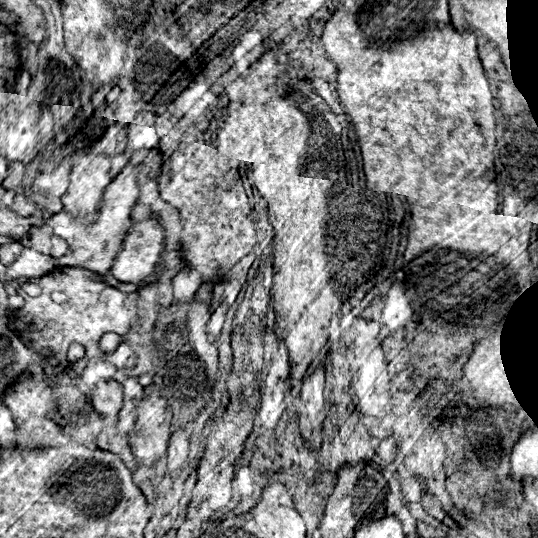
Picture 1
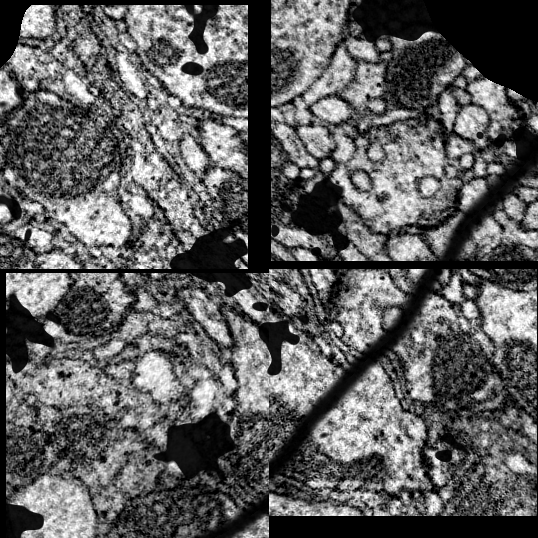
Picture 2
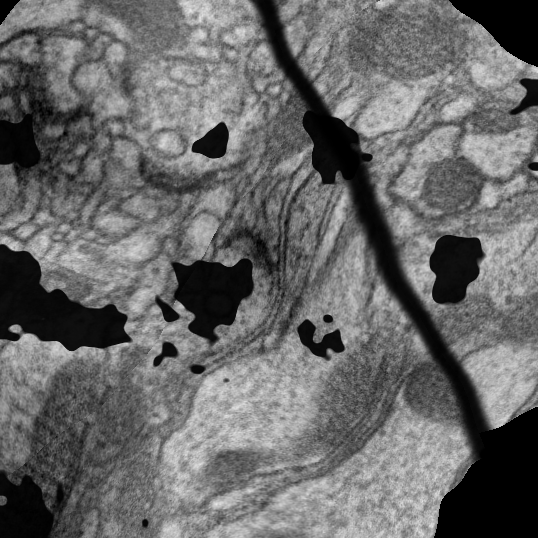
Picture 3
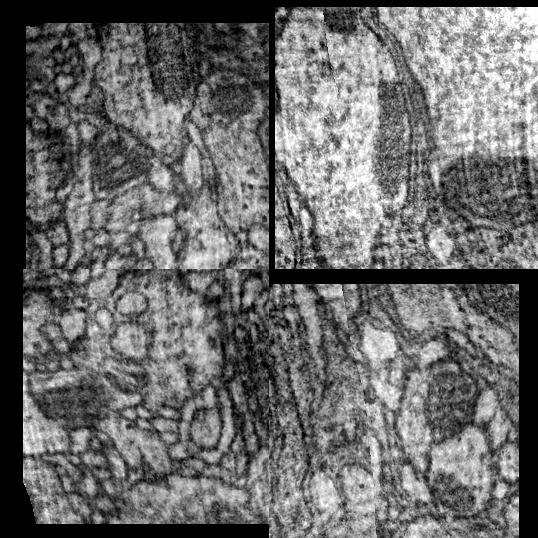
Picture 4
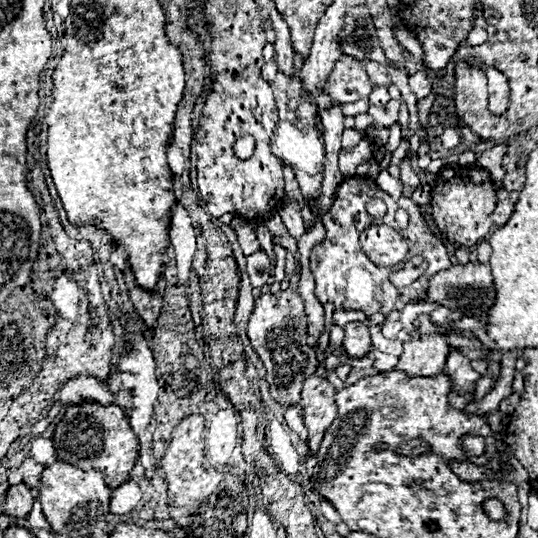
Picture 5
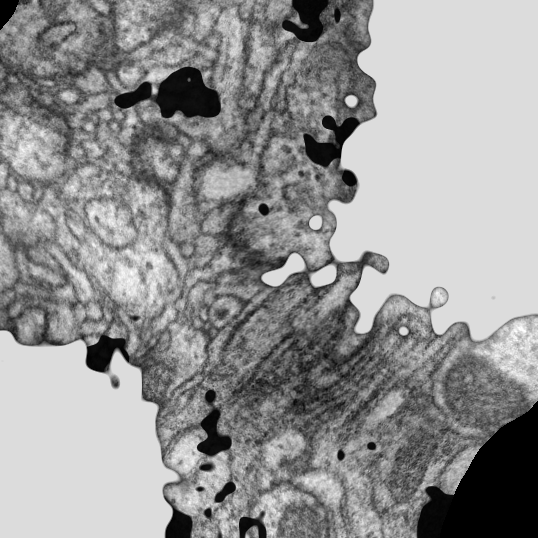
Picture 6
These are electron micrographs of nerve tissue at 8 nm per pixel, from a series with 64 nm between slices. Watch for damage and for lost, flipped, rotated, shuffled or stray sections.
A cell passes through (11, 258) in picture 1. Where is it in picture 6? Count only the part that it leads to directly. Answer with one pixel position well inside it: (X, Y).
(96, 150)

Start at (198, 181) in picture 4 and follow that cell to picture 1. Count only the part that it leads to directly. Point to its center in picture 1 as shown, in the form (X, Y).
(95, 235)

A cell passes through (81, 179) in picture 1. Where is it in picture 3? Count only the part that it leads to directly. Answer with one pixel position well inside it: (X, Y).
(129, 251)

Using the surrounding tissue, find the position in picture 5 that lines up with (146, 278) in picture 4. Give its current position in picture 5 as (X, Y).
(359, 191)

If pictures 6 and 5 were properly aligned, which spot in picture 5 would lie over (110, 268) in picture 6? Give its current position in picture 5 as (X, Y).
(381, 286)

